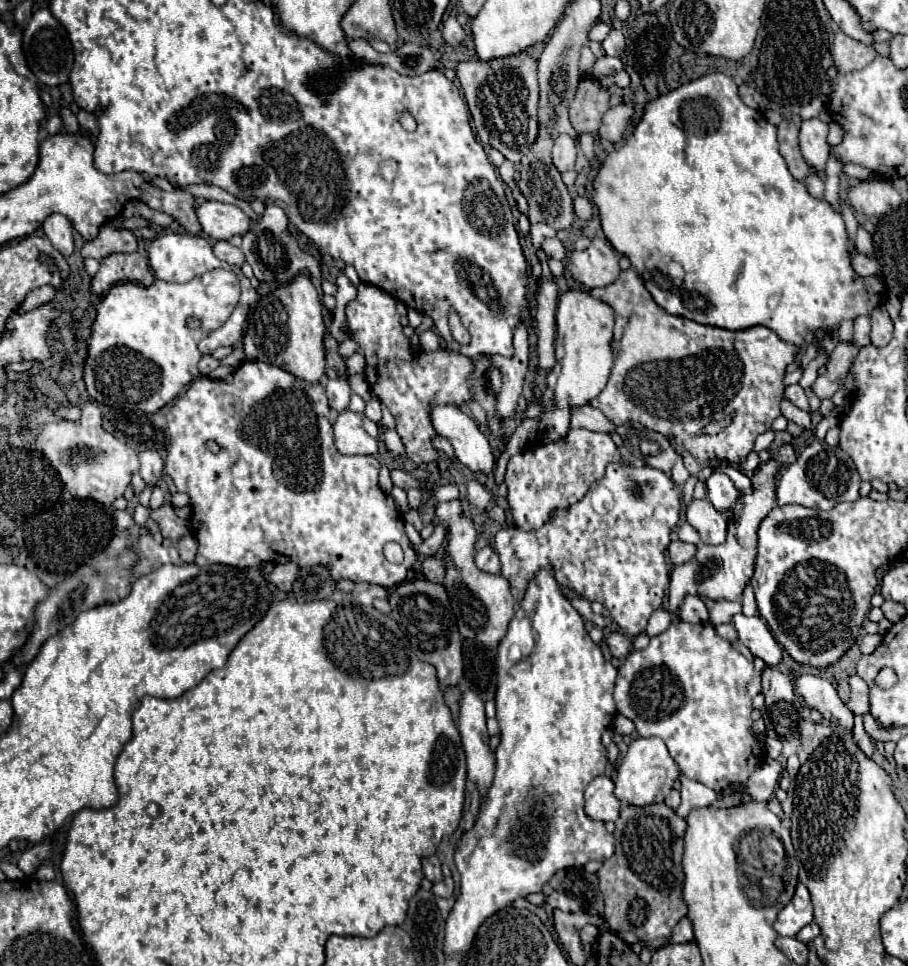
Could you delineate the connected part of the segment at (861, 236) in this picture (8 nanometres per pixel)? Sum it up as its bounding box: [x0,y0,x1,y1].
[855,225,871,253]

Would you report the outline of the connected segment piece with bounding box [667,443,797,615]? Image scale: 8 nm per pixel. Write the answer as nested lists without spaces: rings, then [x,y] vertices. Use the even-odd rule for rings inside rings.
[[[793,443],[781,445],[777,449],[777,455],[771,455],[771,459],[763,465],[759,465],[753,471],[751,477],[751,495],[741,495],[731,509],[733,517],[727,525],[727,541],[723,545],[699,545],[695,559],[691,563],[675,565],[671,571],[671,585],[669,585],[669,605],[667,611],[671,615],[677,615],[679,607],[683,605],[685,595],[699,595],[703,601],[717,601],[717,599],[727,599],[727,601],[739,601],[743,595],[745,585],[749,583],[755,567],[755,555],[757,555],[757,529],[759,523],[765,519],[765,515],[777,505],[775,501],[775,477],[779,471],[791,463],[795,463],[797,451]]]

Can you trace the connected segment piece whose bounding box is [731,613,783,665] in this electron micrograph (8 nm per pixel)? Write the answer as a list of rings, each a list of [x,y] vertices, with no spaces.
[[[737,613],[731,617],[733,627],[737,629],[739,641],[755,655],[761,657],[767,665],[779,665],[783,649],[771,635],[767,623],[761,617],[745,617]]]

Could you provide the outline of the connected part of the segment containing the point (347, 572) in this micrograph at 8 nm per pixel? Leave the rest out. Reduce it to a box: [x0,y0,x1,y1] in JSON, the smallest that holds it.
[165,361,417,589]

